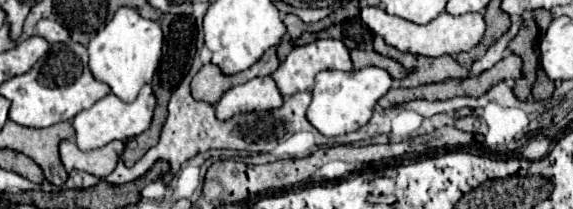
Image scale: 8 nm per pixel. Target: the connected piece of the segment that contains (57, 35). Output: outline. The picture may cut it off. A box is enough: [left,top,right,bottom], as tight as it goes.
[35,19,69,43]

